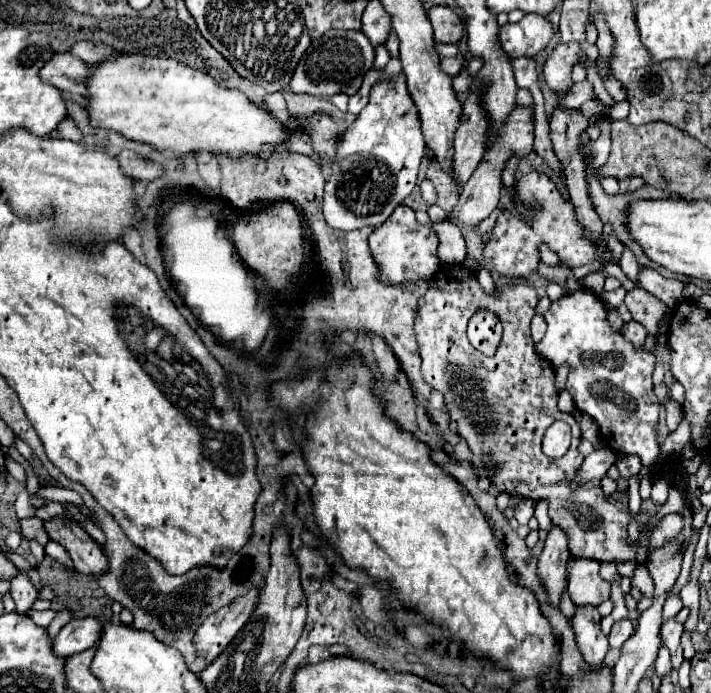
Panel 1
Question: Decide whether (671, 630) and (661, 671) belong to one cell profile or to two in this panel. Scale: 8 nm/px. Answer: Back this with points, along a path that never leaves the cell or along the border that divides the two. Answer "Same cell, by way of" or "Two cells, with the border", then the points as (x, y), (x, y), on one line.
Two cells, with the border (661, 645), (666, 646), (666, 648), (668, 648), (669, 650), (673, 670)

